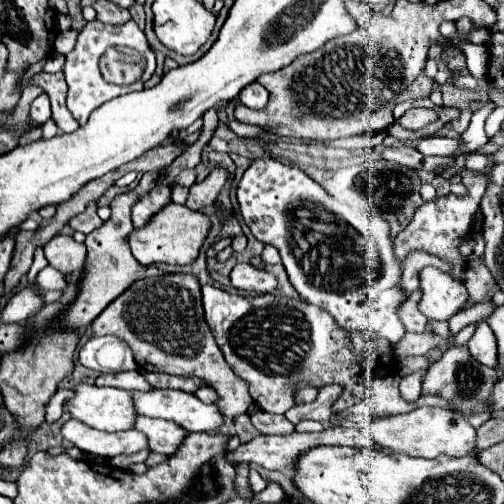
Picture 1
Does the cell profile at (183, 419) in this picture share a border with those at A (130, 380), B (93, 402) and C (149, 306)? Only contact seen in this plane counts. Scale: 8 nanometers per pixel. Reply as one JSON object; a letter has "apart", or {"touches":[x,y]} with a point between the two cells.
{"A":{"touches":[141,390]},"B":{"touches":[132,402]},"C":{"touches":[220,410]}}

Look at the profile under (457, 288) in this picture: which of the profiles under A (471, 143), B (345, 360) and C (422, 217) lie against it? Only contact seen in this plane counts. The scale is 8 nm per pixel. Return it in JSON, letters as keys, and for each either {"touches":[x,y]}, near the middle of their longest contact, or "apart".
{"A":"apart","B":"apart","C":{"touches":[454,277]}}

